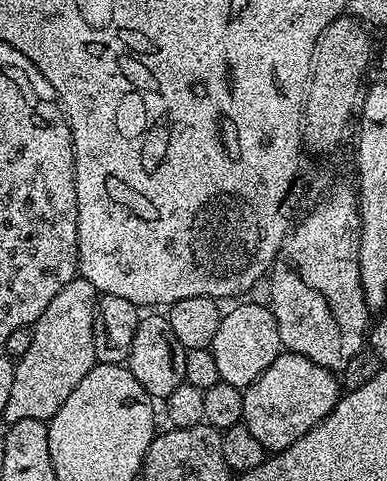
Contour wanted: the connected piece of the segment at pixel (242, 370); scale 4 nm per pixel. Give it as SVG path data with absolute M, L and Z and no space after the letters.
M265 304L238 305L235 309L227 308L222 314L222 322L216 330L216 339L210 344L212 355L216 355L216 367L220 370L220 381L232 387L245 390L282 354L282 340L278 330L278 321L274 312Z

